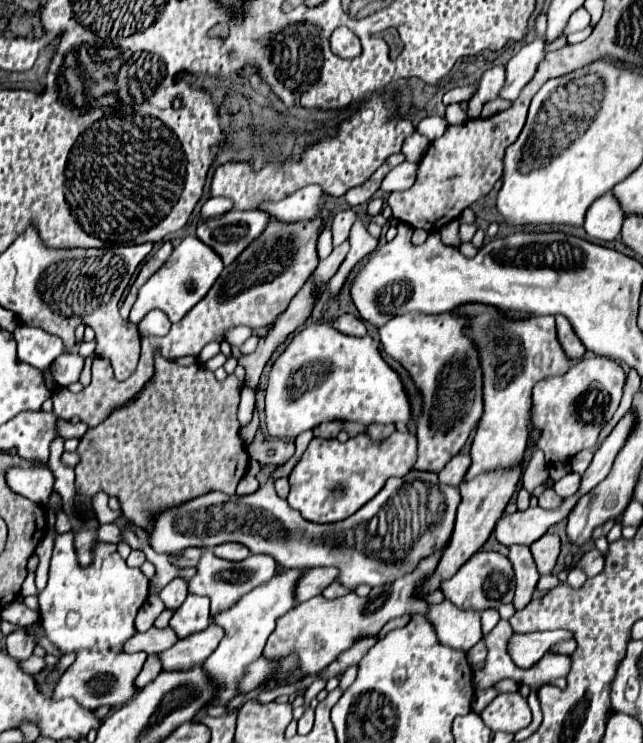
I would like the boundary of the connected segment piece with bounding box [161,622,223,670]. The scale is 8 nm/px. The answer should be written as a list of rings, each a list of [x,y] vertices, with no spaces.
[[[211,622],[209,628],[195,632],[193,636],[187,636],[169,650],[161,652],[163,670],[191,670],[193,666],[203,664],[217,648],[221,638],[223,638],[223,628]]]

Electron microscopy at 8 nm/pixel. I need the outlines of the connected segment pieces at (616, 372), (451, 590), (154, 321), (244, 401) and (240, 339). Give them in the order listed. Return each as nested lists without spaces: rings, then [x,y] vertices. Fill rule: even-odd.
[[[581,358],[563,376],[541,380],[533,388],[531,428],[539,432],[535,442],[545,452],[547,464],[569,462],[581,450],[595,450],[605,424],[619,408],[625,386],[623,368],[609,358]]]
[[[479,550],[477,554],[471,556],[471,560],[467,560],[459,568],[459,572],[451,580],[445,580],[441,584],[441,590],[443,590],[445,598],[451,600],[459,608],[487,610],[487,608],[499,608],[501,604],[511,602],[513,600],[513,584],[515,584],[513,566],[507,560],[507,556],[503,556],[499,552]]]
[[[151,310],[139,324],[137,330],[141,336],[149,336],[149,334],[167,334],[172,323],[161,310]]]
[[[243,386],[241,388],[240,403],[237,413],[241,426],[247,425],[252,419],[253,411],[255,408],[255,396],[255,390],[247,386]]]
[[[239,326],[239,328],[233,328],[233,330],[225,333],[225,340],[231,344],[232,355],[234,357],[237,358],[241,356],[239,348],[245,344],[245,340],[247,340],[249,336],[251,336],[251,328],[247,328],[247,326]]]

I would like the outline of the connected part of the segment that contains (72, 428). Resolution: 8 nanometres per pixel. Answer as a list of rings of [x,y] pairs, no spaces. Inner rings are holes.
[[[59,419],[56,425],[61,425],[61,432],[63,433],[59,434],[64,439],[79,438],[79,436],[87,430],[87,424],[85,424],[85,422],[77,422],[77,424],[72,424],[71,422],[67,422],[67,420]]]

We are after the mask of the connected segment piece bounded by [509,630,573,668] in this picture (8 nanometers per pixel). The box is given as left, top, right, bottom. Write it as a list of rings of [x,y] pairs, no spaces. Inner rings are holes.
[[[553,630],[553,632],[533,632],[533,634],[515,634],[509,642],[509,652],[517,666],[529,668],[549,650],[553,644],[561,640],[571,640],[573,632],[569,630]]]

